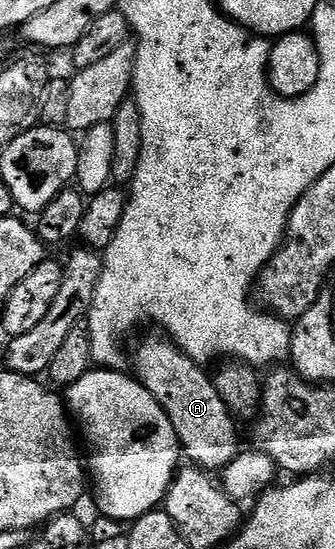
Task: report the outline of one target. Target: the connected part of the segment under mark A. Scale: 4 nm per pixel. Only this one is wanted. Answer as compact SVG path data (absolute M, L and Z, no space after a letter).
M165 336L160 337L143 339L138 344L137 351L131 354L131 366L133 362L134 368L137 369L135 377L138 382L144 384L147 392L151 392L151 396L155 396L155 400L163 408L163 412L167 412L177 433L177 439L181 442L184 457L192 465L201 467L202 470L221 472L238 456L238 423L235 421L233 413L227 408L227 404L223 404L222 398L219 397L212 377L208 373L205 375L206 367L192 362L184 352L178 350L176 342Z

